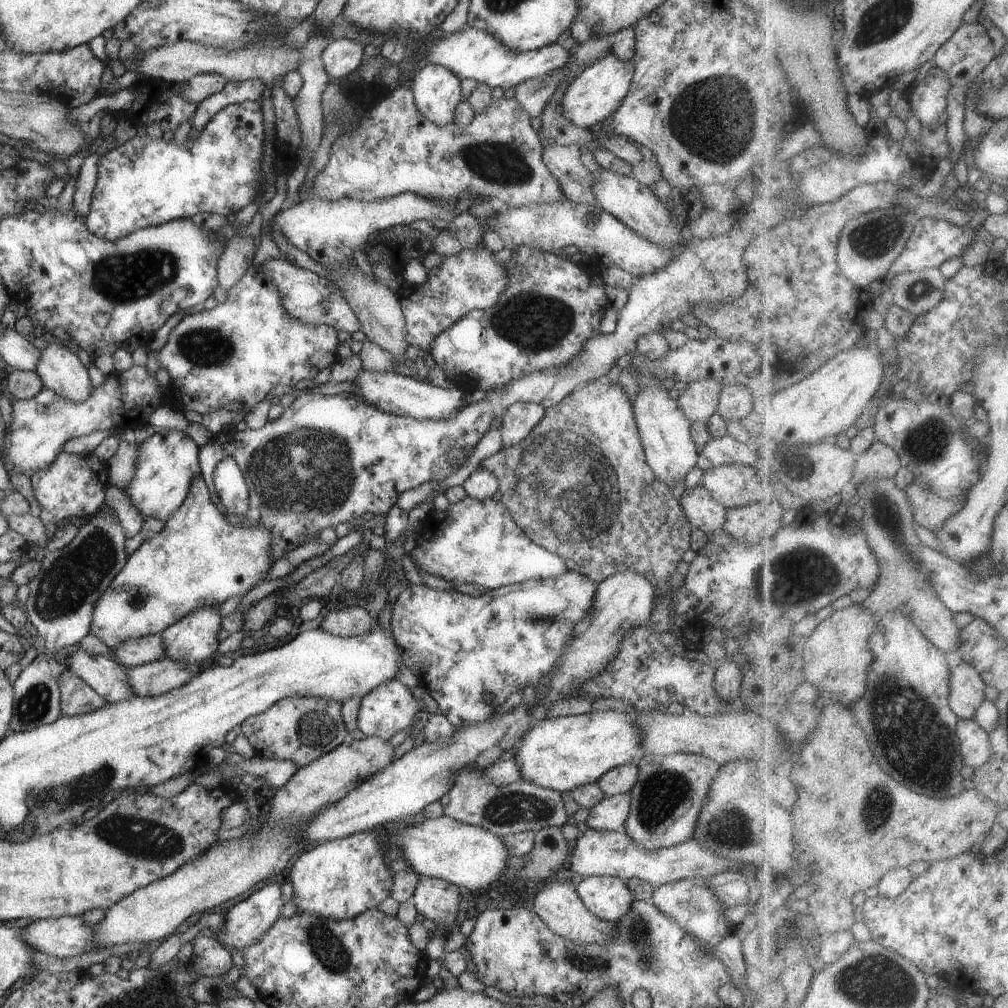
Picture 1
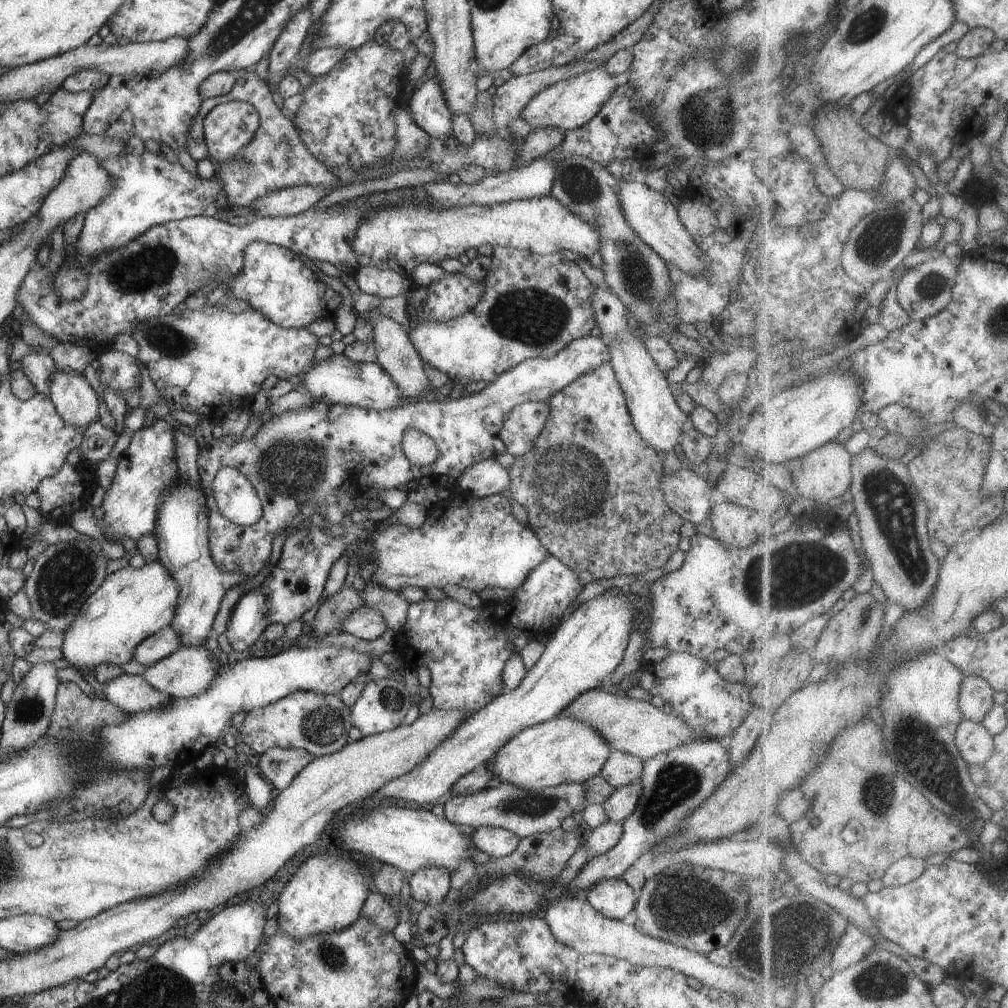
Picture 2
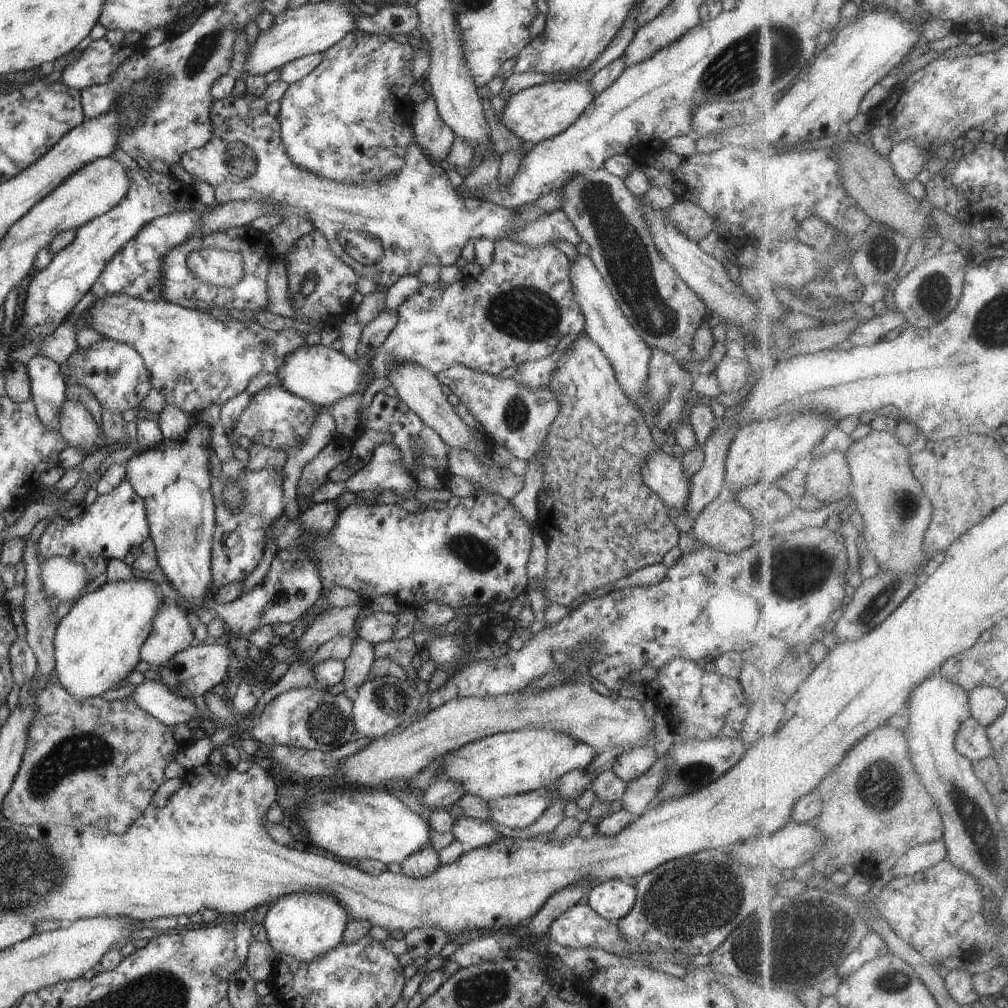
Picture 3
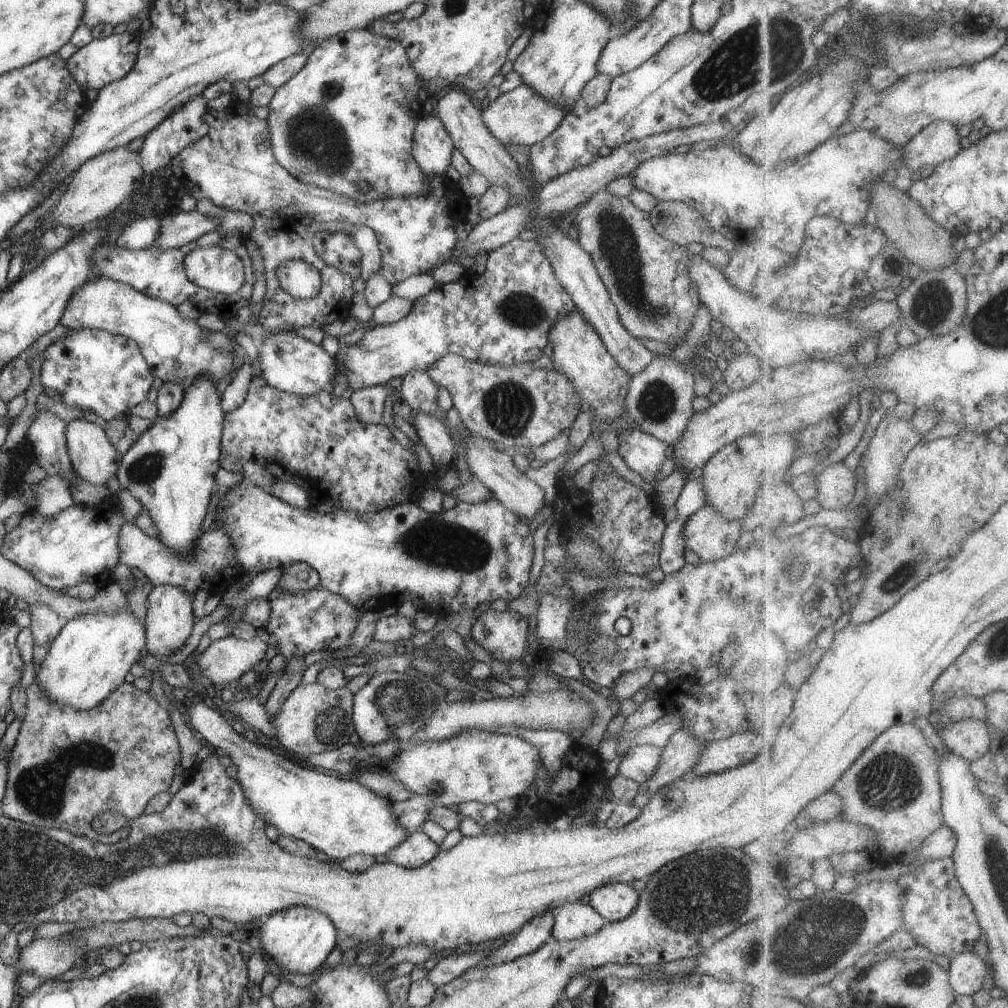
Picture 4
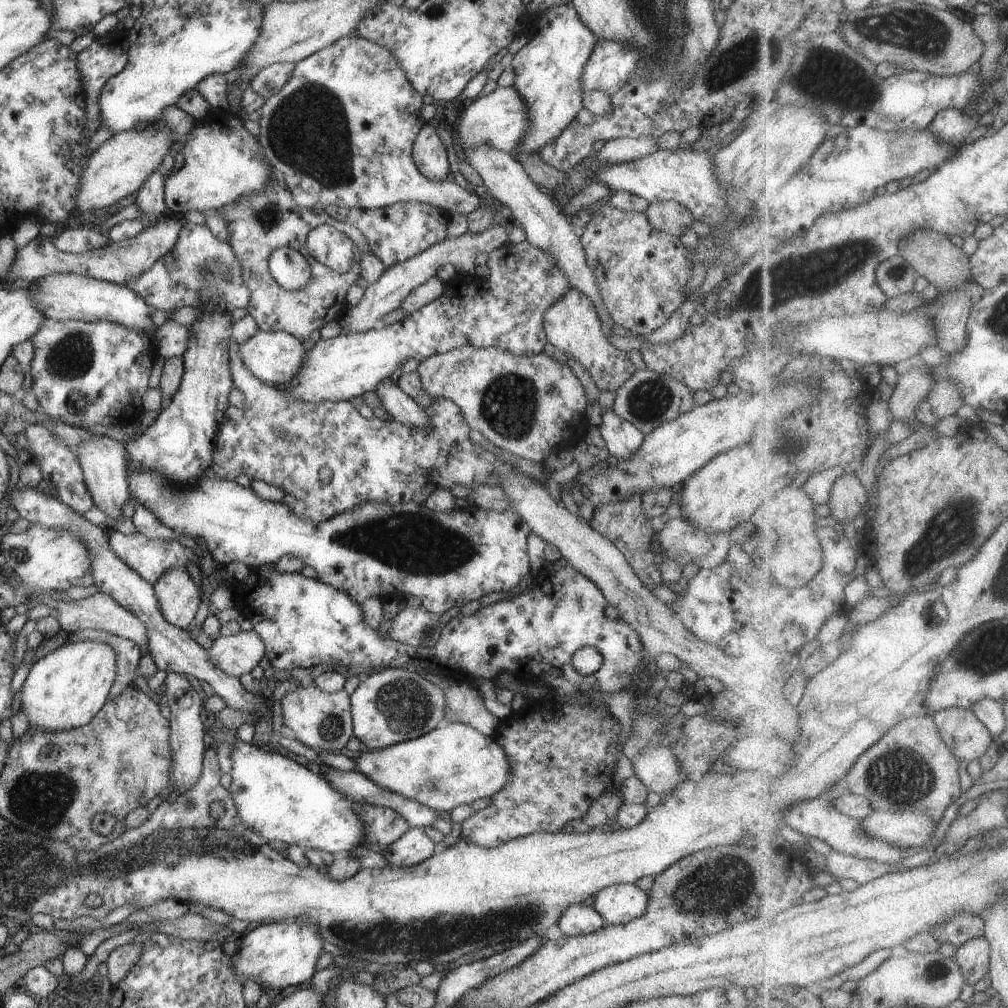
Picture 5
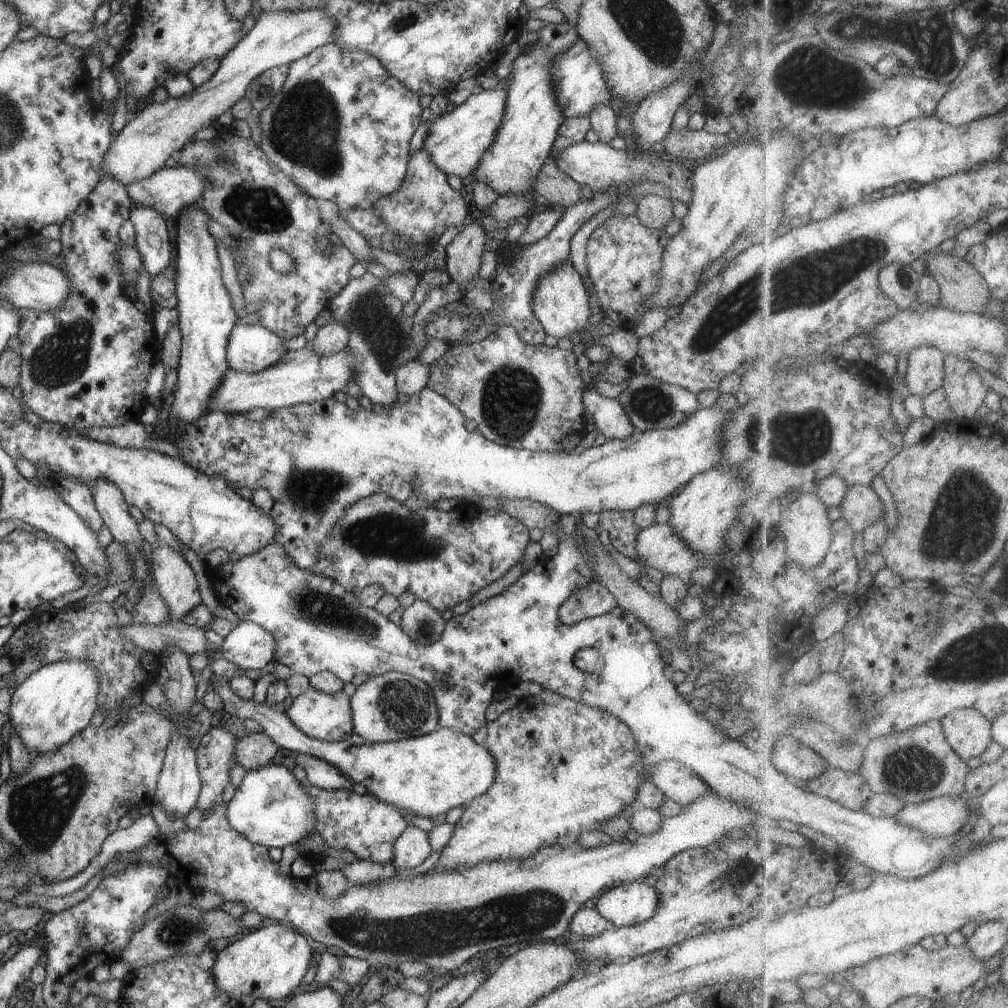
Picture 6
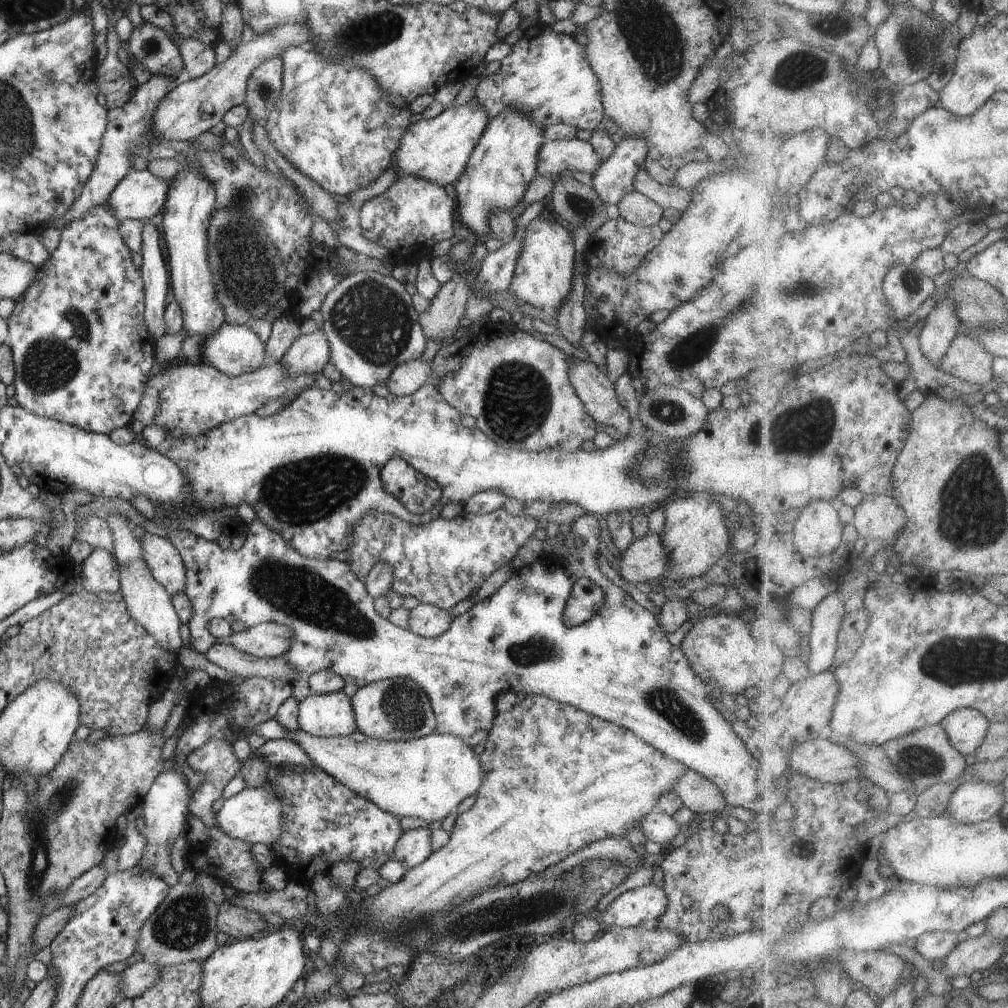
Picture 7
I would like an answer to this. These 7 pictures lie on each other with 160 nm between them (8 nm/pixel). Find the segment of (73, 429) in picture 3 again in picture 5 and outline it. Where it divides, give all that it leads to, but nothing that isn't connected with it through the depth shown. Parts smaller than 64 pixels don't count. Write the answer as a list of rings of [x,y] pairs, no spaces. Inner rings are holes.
[[[93,435],[73,449],[77,454],[88,492],[96,508],[110,518],[117,519],[122,516],[122,506],[131,498],[127,481],[127,468],[130,460],[125,443],[120,443],[106,435]]]

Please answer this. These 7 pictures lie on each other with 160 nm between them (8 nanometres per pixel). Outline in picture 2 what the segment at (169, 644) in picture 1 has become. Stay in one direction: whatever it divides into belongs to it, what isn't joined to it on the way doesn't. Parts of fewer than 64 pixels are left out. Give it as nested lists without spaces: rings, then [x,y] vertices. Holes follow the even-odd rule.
[[[178,476],[178,483],[172,483],[160,496],[157,504],[157,515],[153,535],[157,540],[157,558],[178,585],[178,600],[173,613],[171,627],[181,636],[182,645],[189,647],[205,646],[205,640],[214,635],[212,623],[218,614],[220,603],[225,592],[241,580],[248,579],[244,575],[220,570],[211,557],[208,542],[210,512],[206,506],[206,497],[202,486],[192,481],[182,481]]]

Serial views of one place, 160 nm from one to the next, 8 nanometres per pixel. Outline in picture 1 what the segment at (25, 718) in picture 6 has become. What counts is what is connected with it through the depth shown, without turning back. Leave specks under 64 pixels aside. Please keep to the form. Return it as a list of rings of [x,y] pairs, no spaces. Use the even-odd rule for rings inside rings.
[[[196,475],[186,498],[165,522],[164,528],[150,540],[144,541],[127,558],[126,564],[95,602],[89,633],[95,634],[96,638],[114,650],[125,640],[161,633],[195,608],[220,606],[228,598],[245,596],[255,585],[264,581],[266,571],[274,563],[270,549],[270,531],[264,527],[238,528],[229,524],[226,516],[210,500],[204,479]]]

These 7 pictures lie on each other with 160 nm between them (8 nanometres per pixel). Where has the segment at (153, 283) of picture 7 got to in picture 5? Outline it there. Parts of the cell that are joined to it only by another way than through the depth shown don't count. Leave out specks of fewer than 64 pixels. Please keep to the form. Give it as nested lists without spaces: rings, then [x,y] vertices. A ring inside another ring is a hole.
[[[157,170],[154,171],[148,180],[142,185],[135,196],[135,204],[140,208],[142,216],[138,219],[145,224],[145,228],[153,225],[167,214],[168,208],[164,202],[165,176]]]

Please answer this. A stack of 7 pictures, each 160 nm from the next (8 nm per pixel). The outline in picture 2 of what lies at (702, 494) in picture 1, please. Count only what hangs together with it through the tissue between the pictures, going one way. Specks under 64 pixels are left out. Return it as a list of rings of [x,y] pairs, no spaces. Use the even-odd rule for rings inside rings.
[[[680,469],[673,474],[661,474],[661,491],[665,494],[665,501],[667,505],[678,513],[684,521],[698,524],[700,522],[708,521],[709,514],[712,507],[716,505],[713,502],[710,491],[712,487],[709,486],[704,476],[695,473],[692,470]]]

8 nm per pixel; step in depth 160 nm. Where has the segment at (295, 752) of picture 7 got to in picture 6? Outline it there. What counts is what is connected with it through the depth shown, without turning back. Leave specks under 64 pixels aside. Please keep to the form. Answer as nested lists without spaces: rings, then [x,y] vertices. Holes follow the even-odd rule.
[[[280,750],[279,757],[292,756],[292,760],[298,766],[304,768],[307,774],[306,783],[320,788],[320,790],[353,790],[352,780],[336,769],[336,766],[328,764],[320,758],[304,754],[294,754]]]

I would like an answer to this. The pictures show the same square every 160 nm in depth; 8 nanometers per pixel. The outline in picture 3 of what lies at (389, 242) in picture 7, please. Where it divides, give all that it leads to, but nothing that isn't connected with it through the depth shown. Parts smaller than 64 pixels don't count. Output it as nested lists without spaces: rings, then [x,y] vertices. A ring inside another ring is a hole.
[[[429,97],[413,106],[411,130],[424,156],[442,162],[456,139],[455,134],[440,118],[437,102]]]

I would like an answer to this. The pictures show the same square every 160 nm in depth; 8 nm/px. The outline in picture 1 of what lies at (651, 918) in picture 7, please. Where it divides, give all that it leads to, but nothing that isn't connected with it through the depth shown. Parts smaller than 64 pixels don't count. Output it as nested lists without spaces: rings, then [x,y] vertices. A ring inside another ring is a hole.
[[[586,877],[575,889],[594,916],[610,922],[626,916],[635,900],[627,881],[618,877]]]

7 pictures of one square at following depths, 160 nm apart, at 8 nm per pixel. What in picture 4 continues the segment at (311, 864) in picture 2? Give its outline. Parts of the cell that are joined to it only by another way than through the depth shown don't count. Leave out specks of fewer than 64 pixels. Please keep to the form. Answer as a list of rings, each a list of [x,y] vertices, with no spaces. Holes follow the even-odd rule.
[[[290,907],[272,913],[263,919],[259,929],[262,950],[271,956],[284,972],[284,976],[310,974],[321,968],[321,964],[334,948],[340,936],[329,916],[306,907]]]

